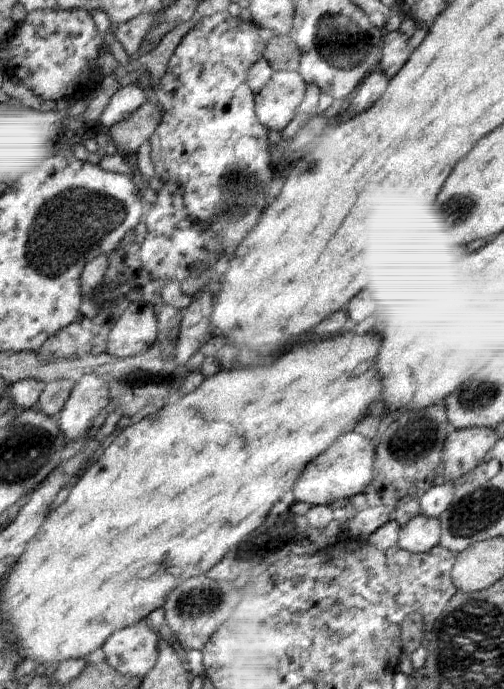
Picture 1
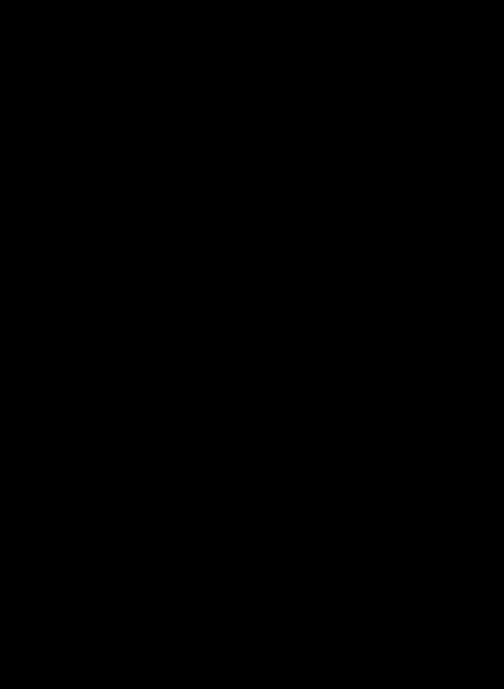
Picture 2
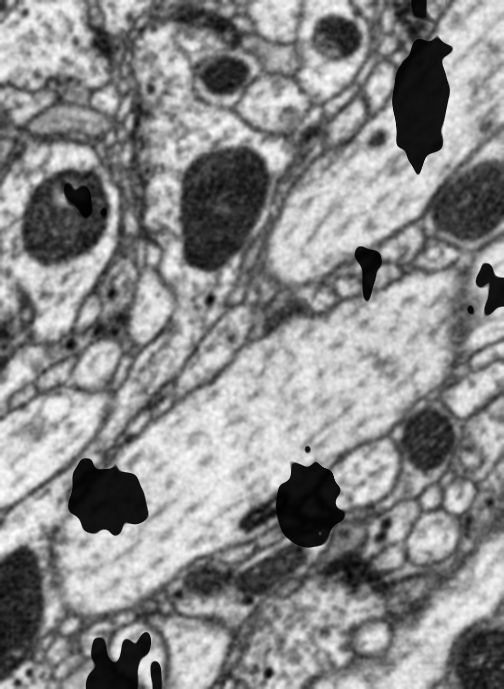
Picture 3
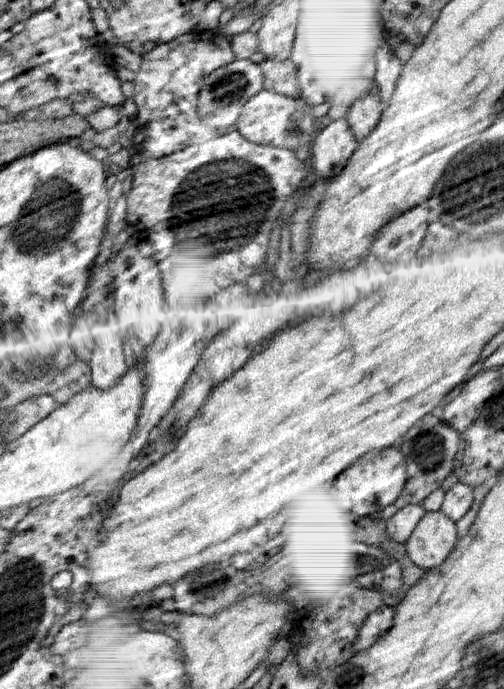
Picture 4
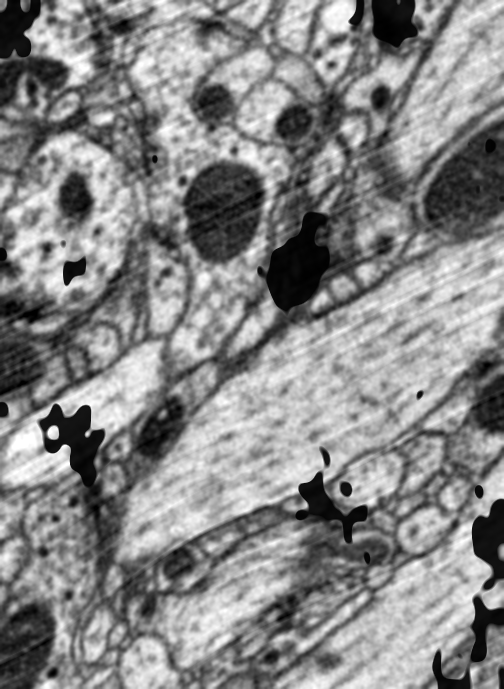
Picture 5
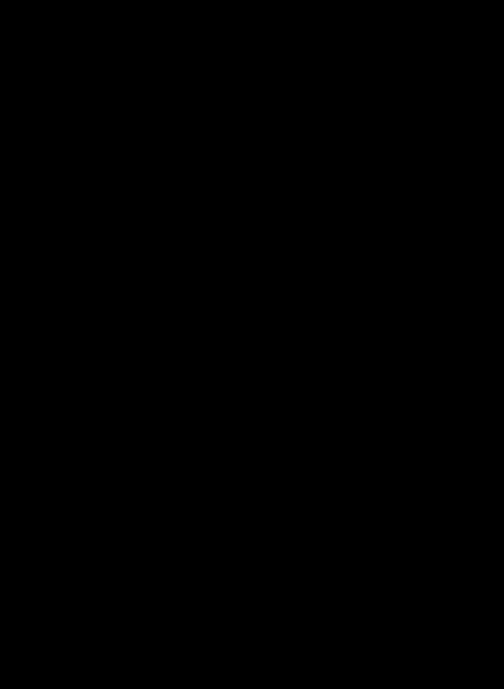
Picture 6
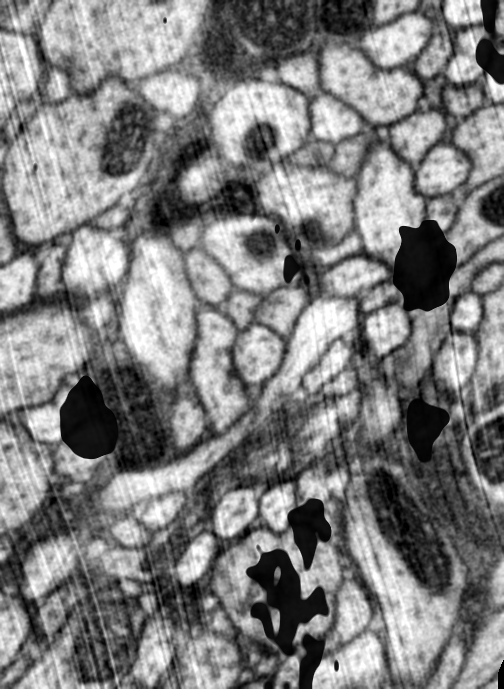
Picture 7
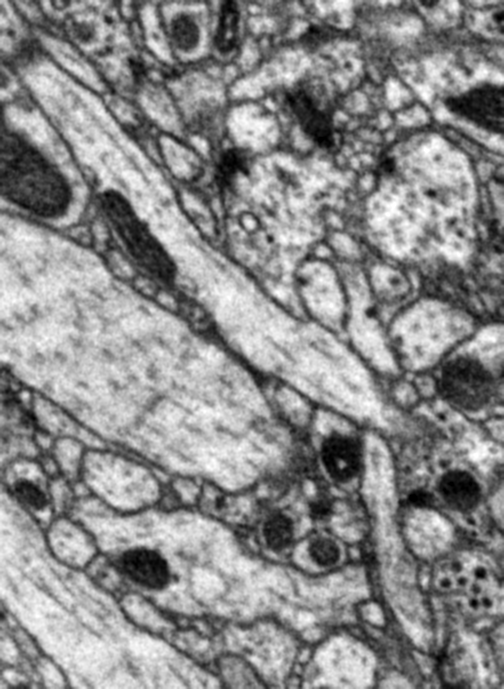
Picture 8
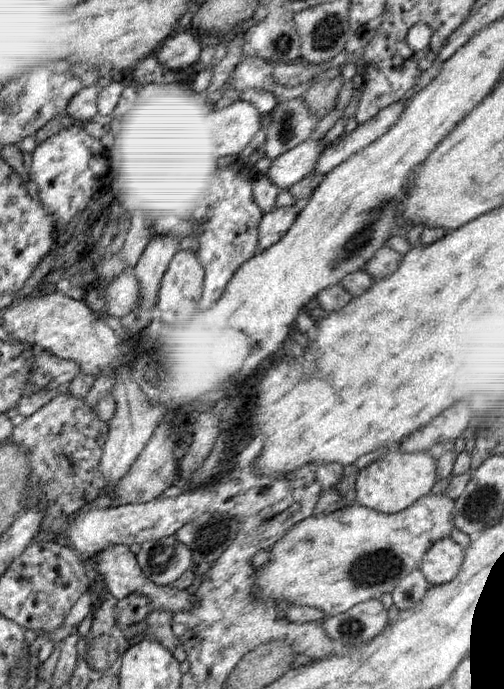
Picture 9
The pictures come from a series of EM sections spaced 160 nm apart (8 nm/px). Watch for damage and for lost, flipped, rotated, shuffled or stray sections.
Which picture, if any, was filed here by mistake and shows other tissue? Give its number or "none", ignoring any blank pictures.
7

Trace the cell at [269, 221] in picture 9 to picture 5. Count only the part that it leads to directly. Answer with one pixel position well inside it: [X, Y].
[326, 166]

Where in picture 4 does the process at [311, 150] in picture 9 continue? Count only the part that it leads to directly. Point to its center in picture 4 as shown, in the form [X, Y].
[364, 114]

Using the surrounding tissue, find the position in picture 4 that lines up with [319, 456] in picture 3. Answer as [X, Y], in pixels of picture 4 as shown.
[317, 461]

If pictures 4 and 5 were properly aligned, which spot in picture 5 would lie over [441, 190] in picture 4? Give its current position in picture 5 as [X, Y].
[431, 199]

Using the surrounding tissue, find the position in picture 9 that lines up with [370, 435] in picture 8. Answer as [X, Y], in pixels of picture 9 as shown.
[127, 437]

